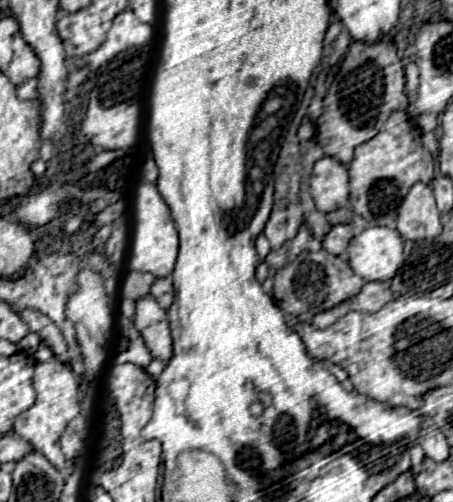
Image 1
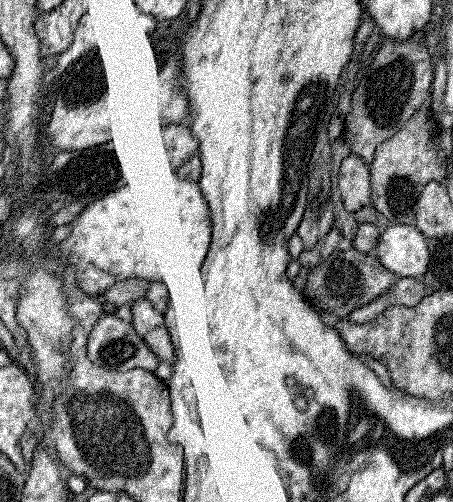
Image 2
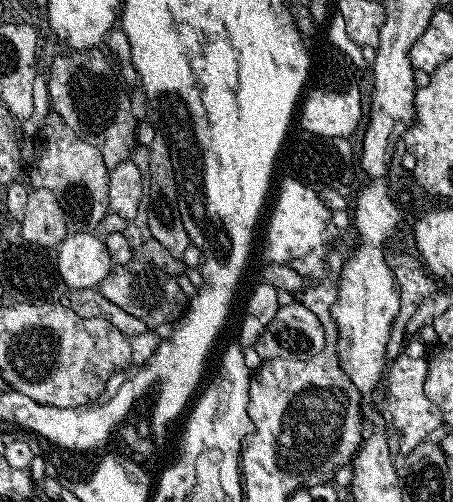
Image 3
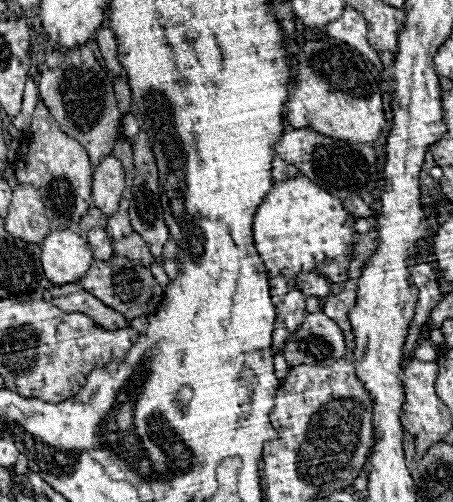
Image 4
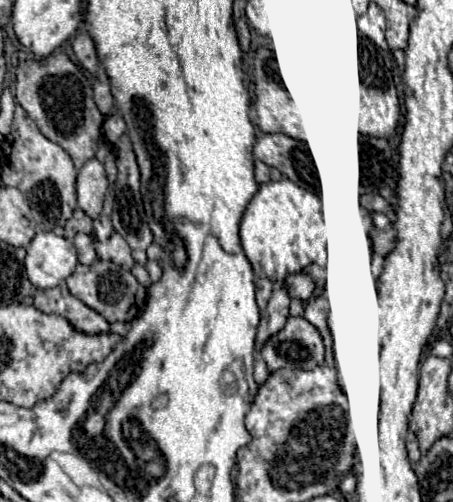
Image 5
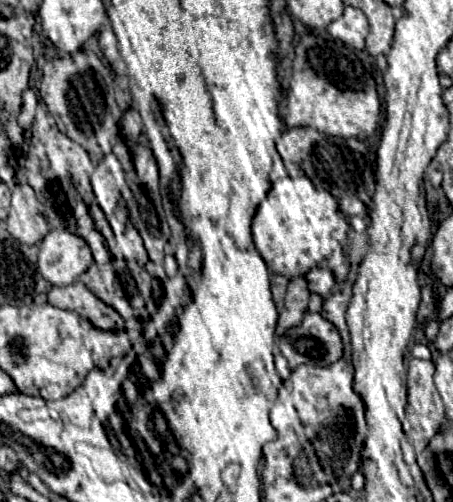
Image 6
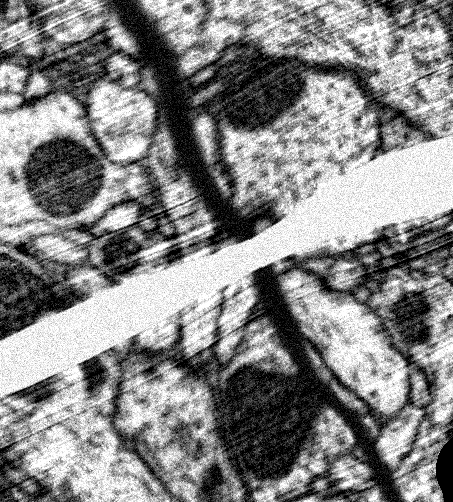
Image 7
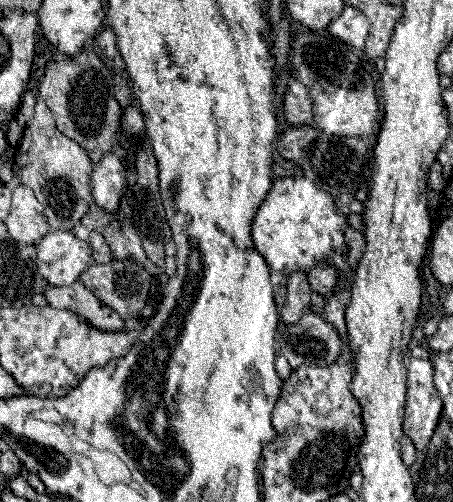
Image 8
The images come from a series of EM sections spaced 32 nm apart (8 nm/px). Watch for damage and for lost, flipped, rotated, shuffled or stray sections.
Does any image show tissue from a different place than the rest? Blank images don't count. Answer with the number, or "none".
7

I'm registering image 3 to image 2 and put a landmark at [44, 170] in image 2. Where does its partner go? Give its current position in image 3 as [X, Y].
[361, 157]

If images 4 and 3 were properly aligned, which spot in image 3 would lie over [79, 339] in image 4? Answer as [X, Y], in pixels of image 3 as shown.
[97, 344]

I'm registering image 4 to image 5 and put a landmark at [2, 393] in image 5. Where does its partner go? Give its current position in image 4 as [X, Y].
[28, 388]

